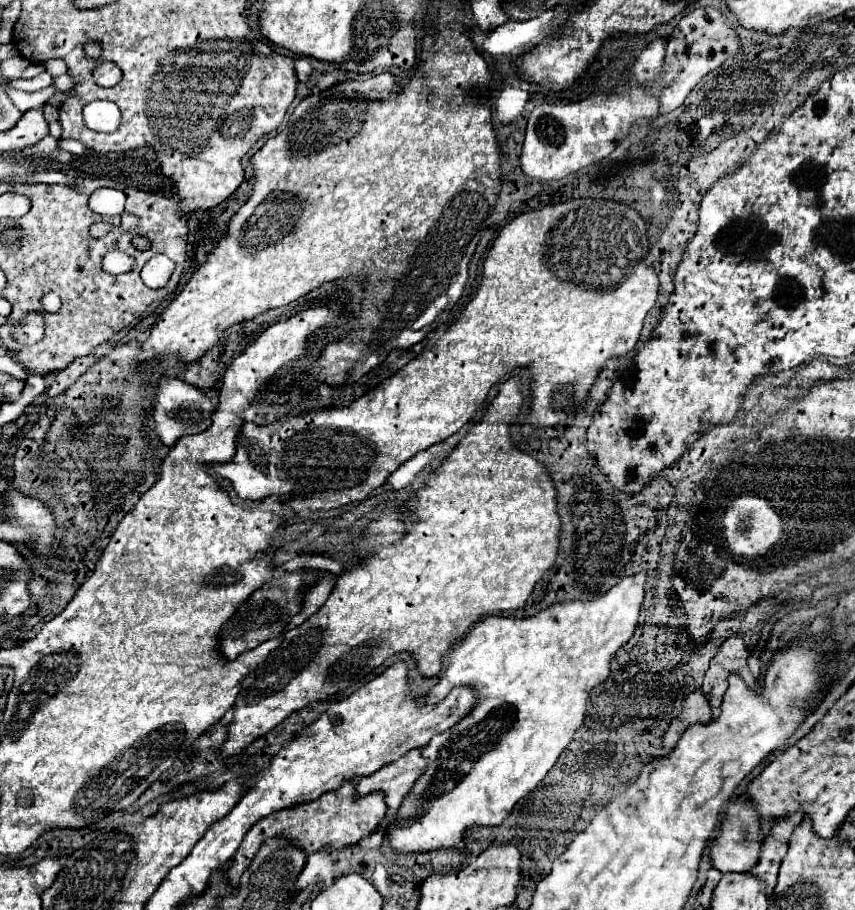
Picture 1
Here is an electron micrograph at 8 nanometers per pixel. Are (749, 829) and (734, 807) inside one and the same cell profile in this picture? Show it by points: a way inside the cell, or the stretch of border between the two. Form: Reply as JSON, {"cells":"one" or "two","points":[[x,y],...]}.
{"cells":"one","points":[[743,810]]}

